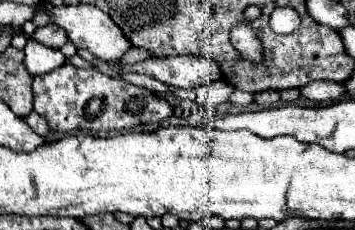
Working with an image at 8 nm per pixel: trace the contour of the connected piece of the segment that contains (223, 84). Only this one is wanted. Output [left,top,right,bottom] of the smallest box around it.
[174,80,232,108]

